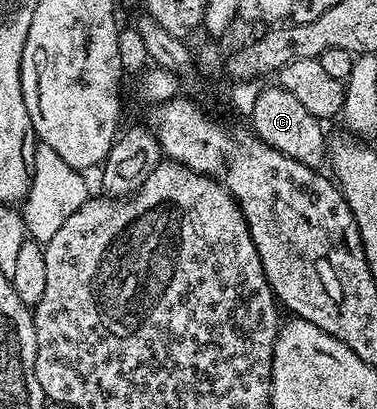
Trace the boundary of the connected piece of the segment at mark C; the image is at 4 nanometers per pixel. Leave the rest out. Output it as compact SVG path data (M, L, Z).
M277 86L263 87L262 93L256 98L256 106L252 106L248 117L249 123L254 123L253 135L268 146L280 150L280 154L288 154L304 166L315 170L321 169L328 160L328 135L324 129L323 121L318 120L304 105L288 90Z

